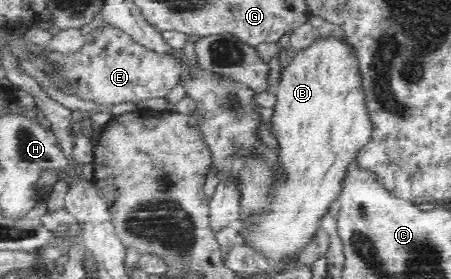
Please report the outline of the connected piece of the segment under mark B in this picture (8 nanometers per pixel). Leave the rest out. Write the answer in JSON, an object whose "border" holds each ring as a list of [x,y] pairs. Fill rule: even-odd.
{"border":[[[319,35],[309,47],[298,50],[291,65],[281,72],[277,86],[271,132],[278,140],[286,177],[282,178],[281,184],[275,185],[273,203],[277,201],[281,205],[273,205],[275,211],[271,215],[261,215],[263,221],[255,217],[256,227],[260,227],[261,231],[255,230],[255,237],[252,234],[248,238],[249,247],[256,247],[255,252],[271,258],[275,263],[284,262],[289,256],[299,253],[311,241],[311,235],[319,231],[321,217],[327,213],[331,203],[337,200],[349,165],[355,163],[361,149],[370,143],[374,131],[372,115],[368,110],[368,93],[363,90],[359,56],[349,40],[335,35]]]}

